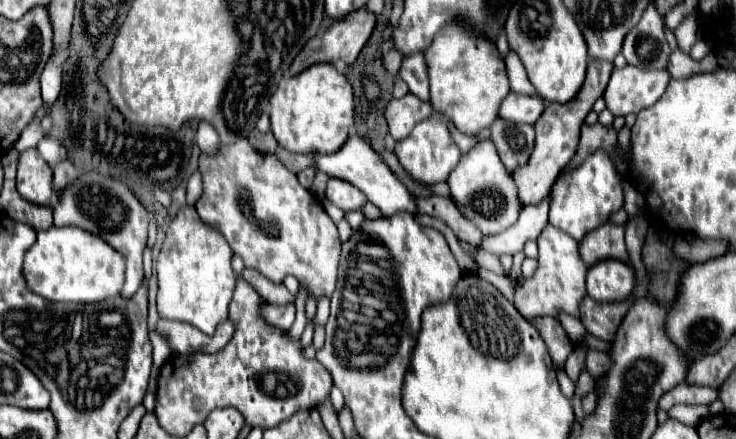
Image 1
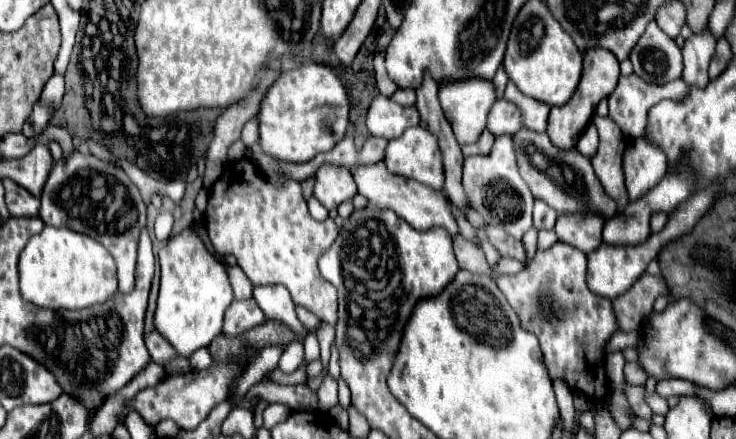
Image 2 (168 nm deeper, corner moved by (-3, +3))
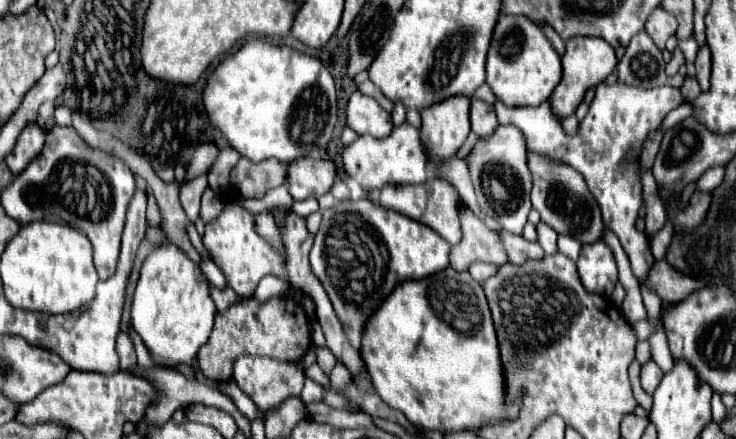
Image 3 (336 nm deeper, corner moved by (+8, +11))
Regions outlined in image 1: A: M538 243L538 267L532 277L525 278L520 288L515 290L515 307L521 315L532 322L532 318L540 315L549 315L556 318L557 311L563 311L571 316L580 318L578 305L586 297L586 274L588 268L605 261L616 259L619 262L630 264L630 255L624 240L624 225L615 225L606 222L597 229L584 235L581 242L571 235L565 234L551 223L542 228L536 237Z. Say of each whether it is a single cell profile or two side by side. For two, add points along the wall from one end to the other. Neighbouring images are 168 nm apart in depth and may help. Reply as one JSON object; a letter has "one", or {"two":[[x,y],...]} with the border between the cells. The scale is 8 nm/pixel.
{"A":{"two":[[579,242],[577,248],[578,255],[580,260],[588,267]]}}

